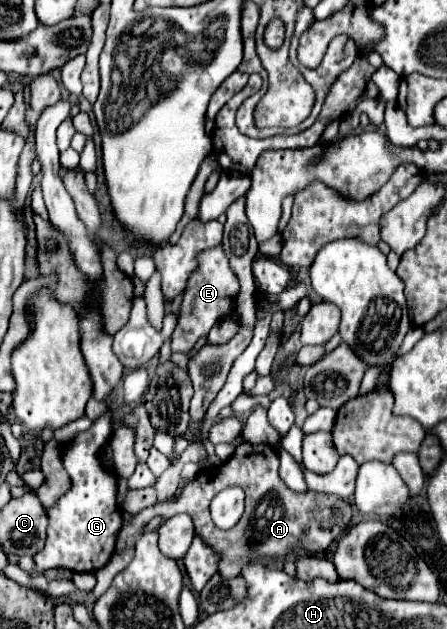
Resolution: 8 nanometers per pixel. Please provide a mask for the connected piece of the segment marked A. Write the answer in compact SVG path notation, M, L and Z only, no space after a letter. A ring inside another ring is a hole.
M240 443L234 451L234 455L218 467L208 467L202 469L194 481L186 483L180 497L176 501L166 501L158 503L152 507L143 509L130 519L130 523L120 531L118 543L116 543L116 553L122 555L128 547L128 539L136 539L142 535L146 523L160 515L163 519L168 519L178 513L188 513L194 521L194 527L198 535L210 543L218 553L220 553L220 575L230 579L238 577L244 563L252 561L254 557L280 557L290 551L310 551L310 553L324 553L330 543L346 529L346 525L352 519L352 505L334 495L328 493L294 493L286 487L286 483L278 475L278 453L274 451L272 445L250 445L250 443ZM228 485L238 485L246 491L246 511L238 525L234 525L228 531L218 529L208 511L208 503L212 497L226 489Z

